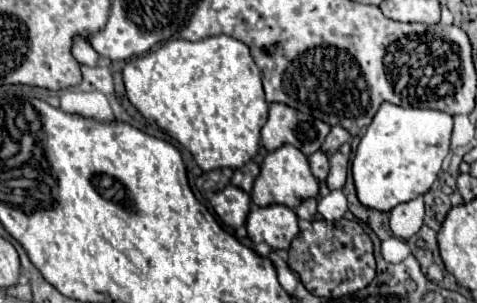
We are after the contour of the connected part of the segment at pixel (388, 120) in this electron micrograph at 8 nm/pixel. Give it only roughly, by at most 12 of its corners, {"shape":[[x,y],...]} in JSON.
{"shape":[[385,102],[351,164],[359,202],[429,192],[453,116]]}

